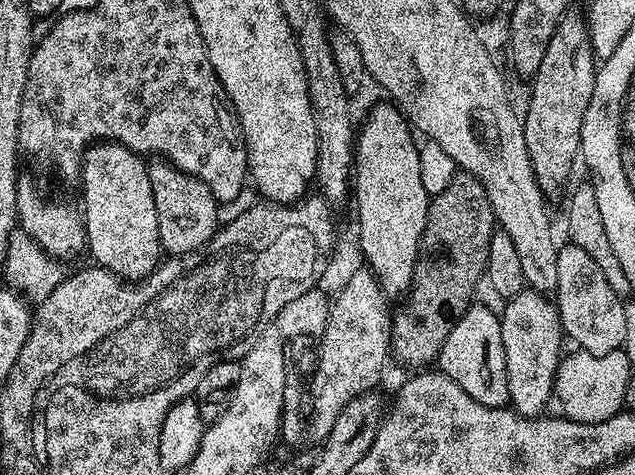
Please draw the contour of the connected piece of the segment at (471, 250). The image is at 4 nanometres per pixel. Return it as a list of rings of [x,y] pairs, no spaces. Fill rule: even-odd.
[[[459,170],[452,177],[452,181],[448,181],[448,189],[431,198],[424,233],[418,246],[414,276],[404,299],[406,304],[399,311],[395,310],[390,320],[390,349],[393,358],[398,358],[402,363],[411,363],[414,369],[425,368],[437,360],[448,333],[454,328],[454,322],[471,306],[473,299],[470,298],[473,297],[478,282],[483,282],[488,261],[488,245],[495,230],[496,220],[492,205],[488,201],[488,193],[484,185],[480,185],[480,181],[466,171]]]

